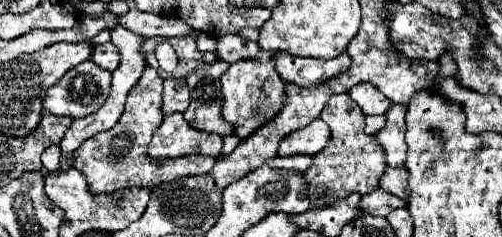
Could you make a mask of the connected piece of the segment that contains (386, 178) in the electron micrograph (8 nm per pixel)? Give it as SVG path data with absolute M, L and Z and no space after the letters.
M386 168L384 174L380 176L380 182L378 182L378 188L386 190L386 192L392 192L394 196L406 200L410 196L410 190L408 190L408 172L406 168Z

